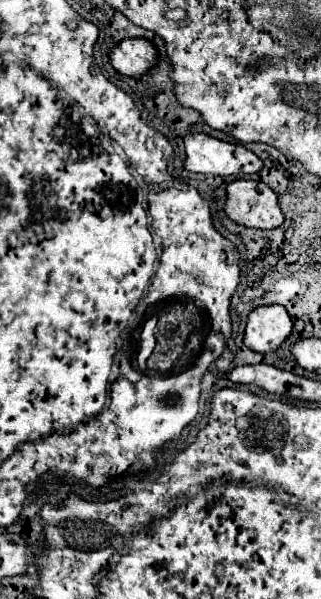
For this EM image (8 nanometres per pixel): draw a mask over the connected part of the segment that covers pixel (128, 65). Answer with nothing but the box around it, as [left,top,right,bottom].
[110,38,158,76]

